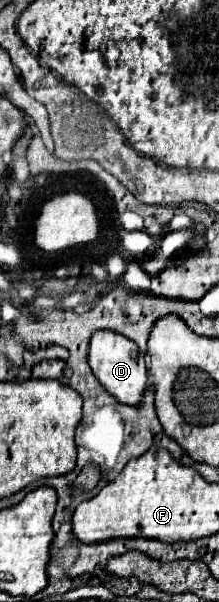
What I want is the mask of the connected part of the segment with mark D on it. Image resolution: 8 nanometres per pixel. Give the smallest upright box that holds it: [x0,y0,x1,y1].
[89,329,147,405]

